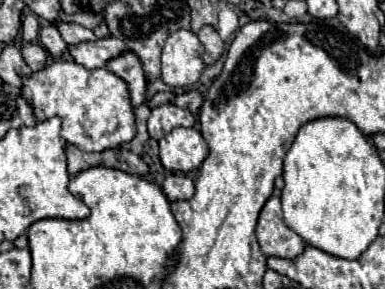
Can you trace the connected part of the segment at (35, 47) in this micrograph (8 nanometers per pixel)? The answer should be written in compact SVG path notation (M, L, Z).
M25 42L21 46L21 54L23 54L23 60L27 62L27 66L31 70L41 70L45 68L45 62L47 62L47 52L43 46L39 46L37 42Z

